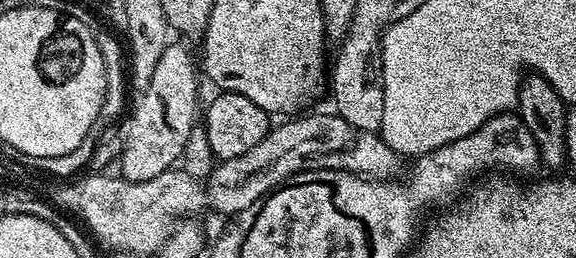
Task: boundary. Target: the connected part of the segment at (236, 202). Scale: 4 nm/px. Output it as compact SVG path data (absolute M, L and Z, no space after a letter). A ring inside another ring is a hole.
M336 112L309 114L279 126L274 125L263 140L241 156L222 159L214 165L205 183L199 183L212 213L232 216L264 198L291 175L309 170L346 170L374 181L388 181L400 157L376 132L357 129Z

